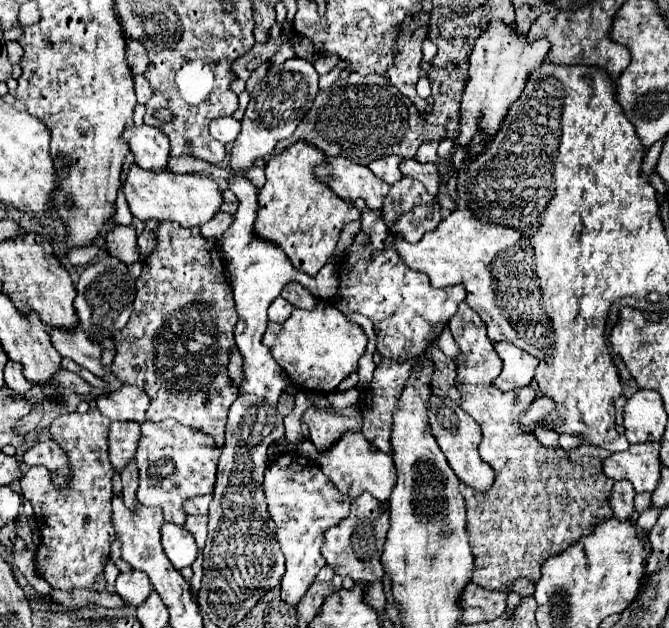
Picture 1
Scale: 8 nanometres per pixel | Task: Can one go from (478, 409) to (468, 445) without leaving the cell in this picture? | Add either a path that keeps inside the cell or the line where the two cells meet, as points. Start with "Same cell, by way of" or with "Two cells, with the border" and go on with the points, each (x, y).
Two cells, with the border (459, 401), (462, 410), (469, 414), (482, 429), (483, 438), (481, 445), (479, 445), (479, 455), (493, 468), (495, 475)

